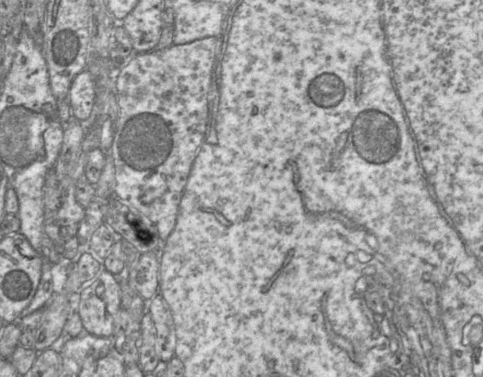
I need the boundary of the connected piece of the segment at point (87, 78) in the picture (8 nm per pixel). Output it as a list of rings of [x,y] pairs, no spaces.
[[[88,69],[81,71],[72,81],[67,100],[72,117],[87,120],[96,102],[96,88]]]

